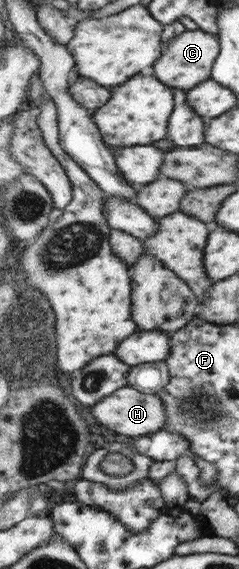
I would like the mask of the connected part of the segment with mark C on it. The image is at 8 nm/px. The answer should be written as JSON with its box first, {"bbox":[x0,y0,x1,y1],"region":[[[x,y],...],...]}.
{"bbox":[155,27,222,91],"region":[[[200,27],[196,30],[187,30],[171,39],[167,49],[163,51],[163,57],[155,63],[155,77],[159,77],[159,81],[163,81],[165,85],[171,85],[173,91],[189,91],[212,78],[215,60],[221,51],[222,45],[215,34],[207,33]]]}

